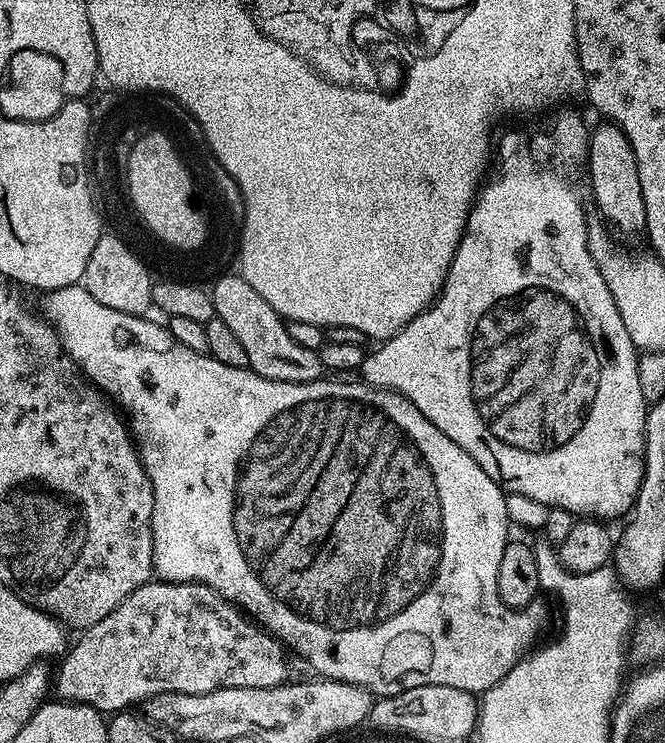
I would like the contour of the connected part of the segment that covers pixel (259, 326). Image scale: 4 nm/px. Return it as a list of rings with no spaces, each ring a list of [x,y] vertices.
[[[220,274],[215,277],[211,285],[212,305],[218,318],[230,326],[238,342],[246,350],[248,367],[252,371],[262,374],[278,382],[310,382],[319,380],[325,375],[320,361],[320,353],[306,350],[306,346],[298,346],[290,334],[285,317],[277,314],[274,306],[266,302],[262,294],[250,282],[239,274]]]

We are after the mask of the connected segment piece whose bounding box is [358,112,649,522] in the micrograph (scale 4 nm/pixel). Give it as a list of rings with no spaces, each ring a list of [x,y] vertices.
[[[560,112],[557,114],[556,121],[553,122],[552,129],[549,132],[540,132],[537,136],[532,137],[528,137],[524,132],[508,132],[501,140],[498,140],[494,148],[492,181],[490,181],[490,176],[487,183],[476,193],[476,198],[472,202],[472,209],[468,215],[468,221],[464,227],[464,233],[458,242],[458,250],[450,262],[450,270],[446,274],[442,290],[432,301],[432,305],[422,314],[415,316],[398,334],[394,334],[379,346],[376,346],[373,352],[371,349],[365,355],[362,366],[358,369],[358,376],[363,383],[373,384],[376,388],[388,388],[392,392],[402,394],[411,404],[418,406],[418,410],[422,410],[422,414],[426,418],[430,418],[430,422],[434,422],[434,426],[438,426],[438,430],[442,430],[442,434],[446,434],[446,438],[450,438],[450,442],[462,446],[462,450],[466,450],[466,454],[470,454],[470,458],[474,458],[474,462],[478,462],[478,466],[482,466],[482,470],[486,470],[488,479],[493,480],[499,487],[503,488],[505,493],[526,494],[526,498],[535,498],[538,502],[548,505],[549,509],[565,508],[576,513],[577,517],[580,518],[595,518],[601,522],[612,522],[615,516],[627,517],[631,513],[638,498],[638,490],[642,486],[642,478],[644,477],[644,431],[648,421],[649,405],[645,404],[642,398],[642,389],[638,386],[638,362],[636,361],[638,349],[634,346],[634,342],[630,342],[630,334],[626,334],[626,325],[622,322],[622,314],[618,314],[614,294],[610,294],[610,286],[606,286],[606,278],[602,278],[602,274],[588,249],[588,225],[590,220],[589,217],[584,217],[584,204],[580,201],[579,194],[576,193],[576,171],[579,168],[581,171],[585,167],[588,158],[589,139],[589,125],[584,125],[584,120],[578,113]]]

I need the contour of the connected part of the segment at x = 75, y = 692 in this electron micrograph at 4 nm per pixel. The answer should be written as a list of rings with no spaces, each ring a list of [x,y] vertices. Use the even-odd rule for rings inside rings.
[[[153,579],[144,584],[130,598],[126,598],[102,622],[94,622],[94,626],[83,629],[75,637],[74,643],[69,647],[66,653],[66,661],[60,669],[54,672],[54,692],[57,692],[61,701],[69,704],[85,704],[94,710],[105,714],[115,714],[131,709],[133,706],[143,705],[145,700],[154,698],[158,694],[210,694],[210,690],[219,688],[273,688],[279,684],[285,683],[288,676],[288,660],[286,649],[271,632],[260,627],[255,620],[244,615],[235,604],[231,604],[222,594],[218,594],[210,586],[205,584],[195,584],[194,582],[174,582],[173,580]]]

